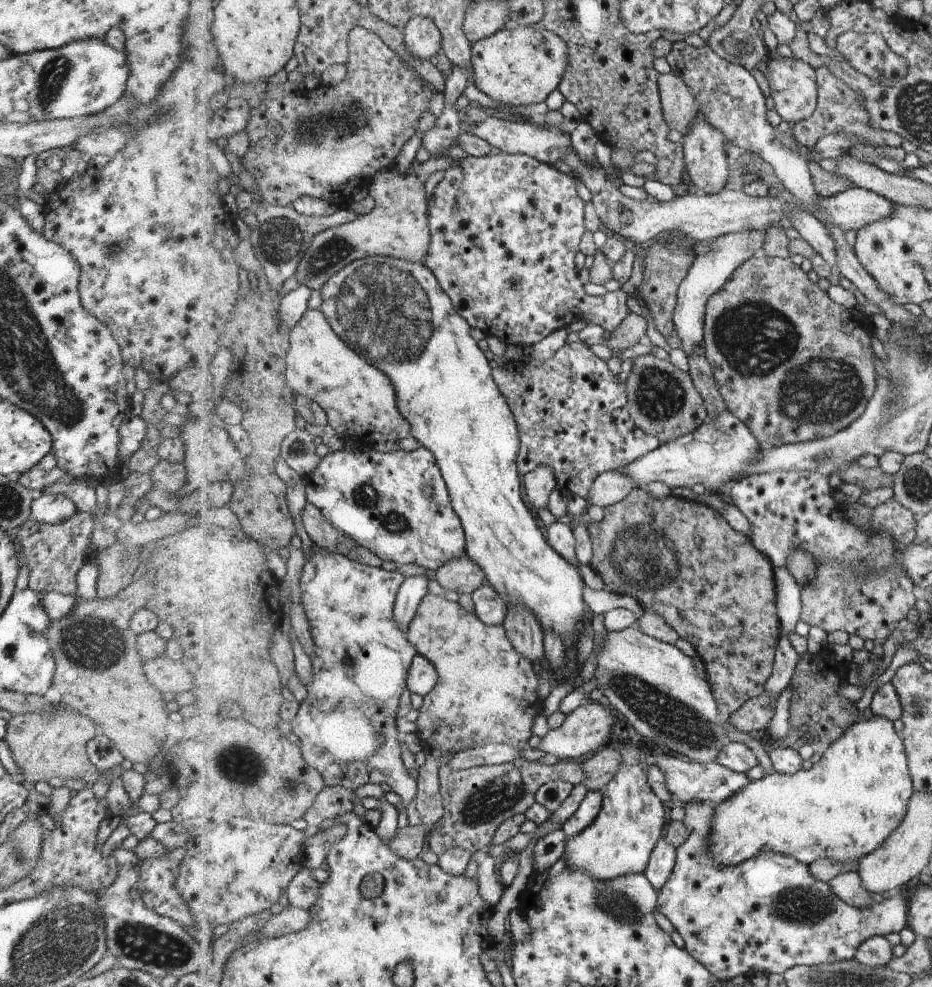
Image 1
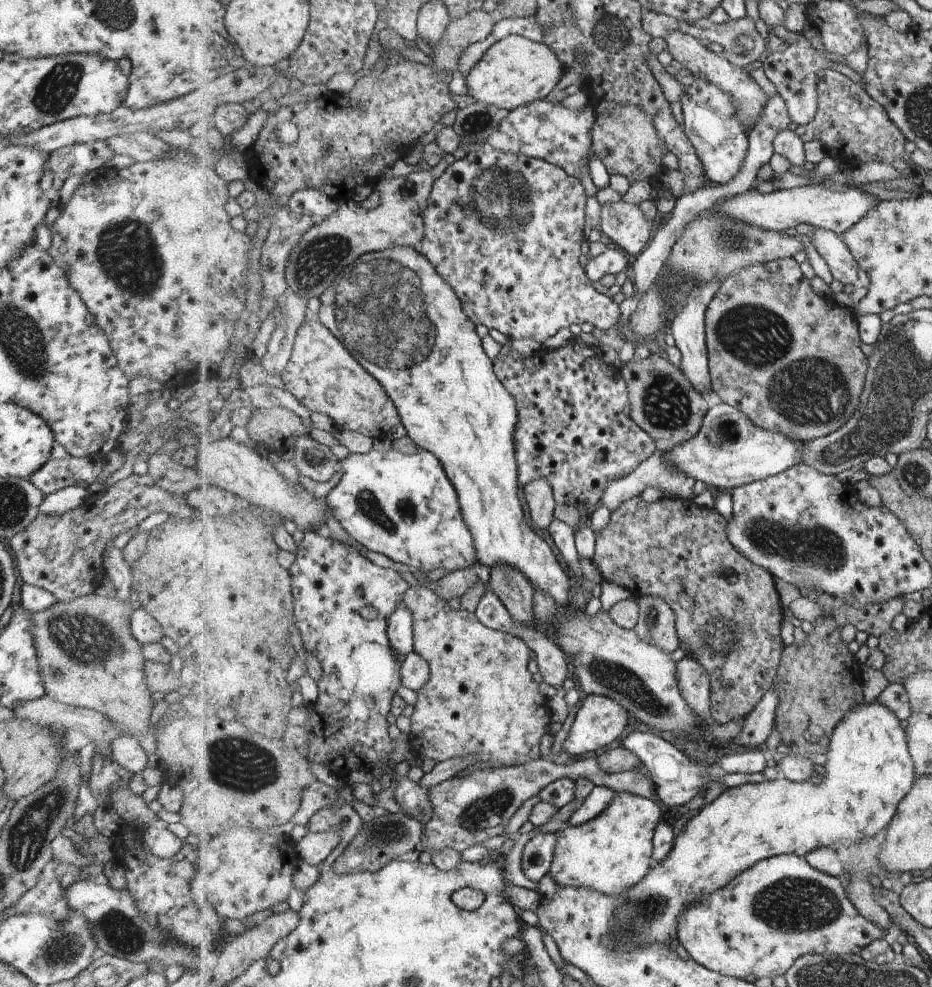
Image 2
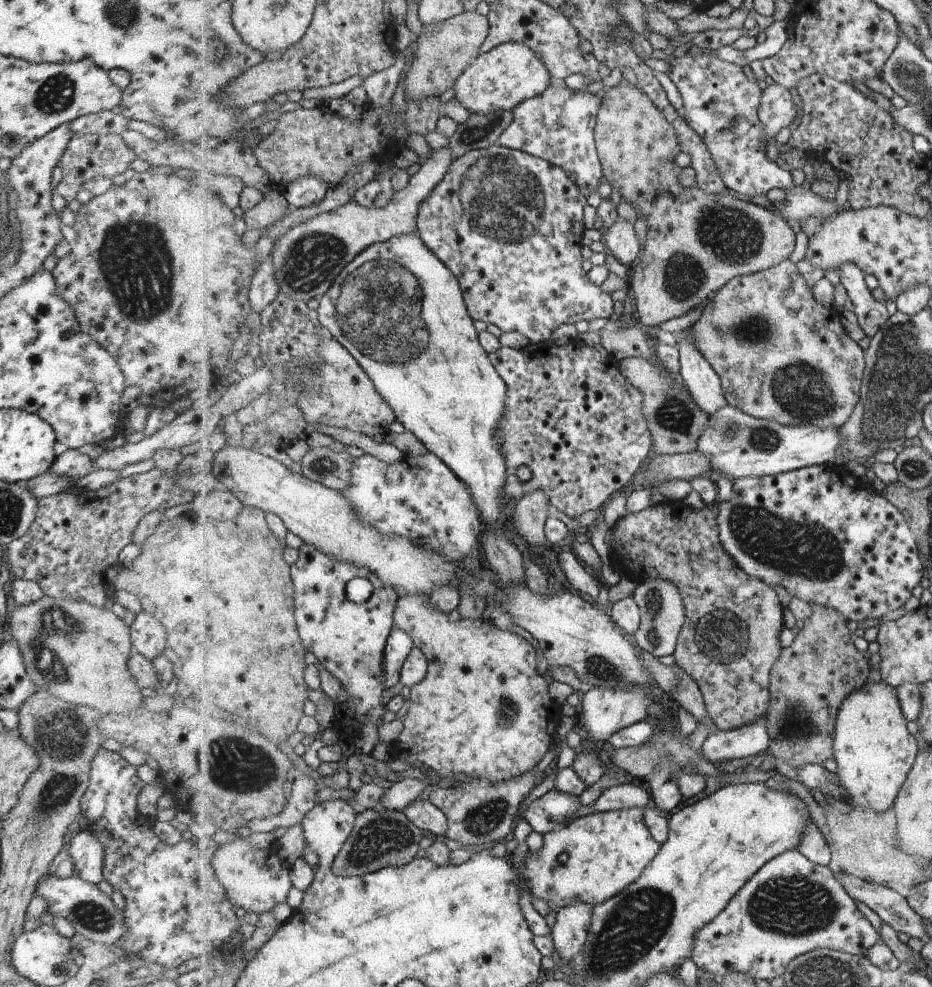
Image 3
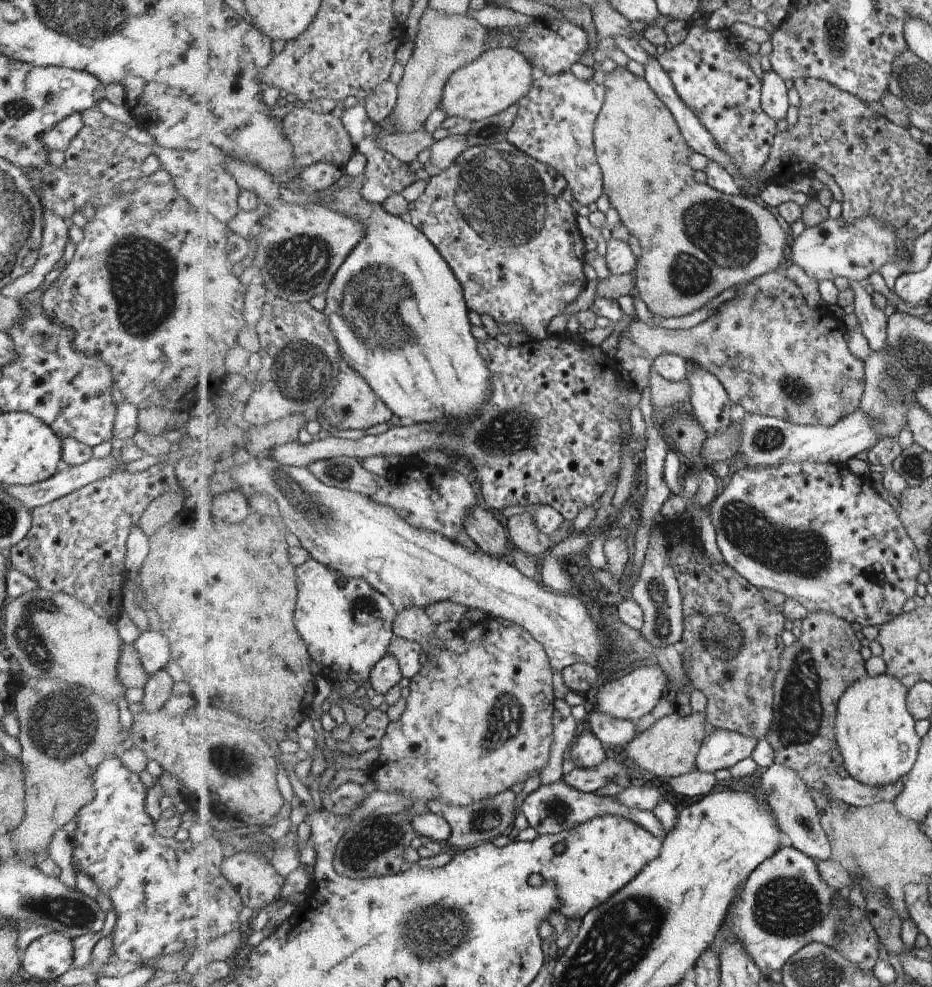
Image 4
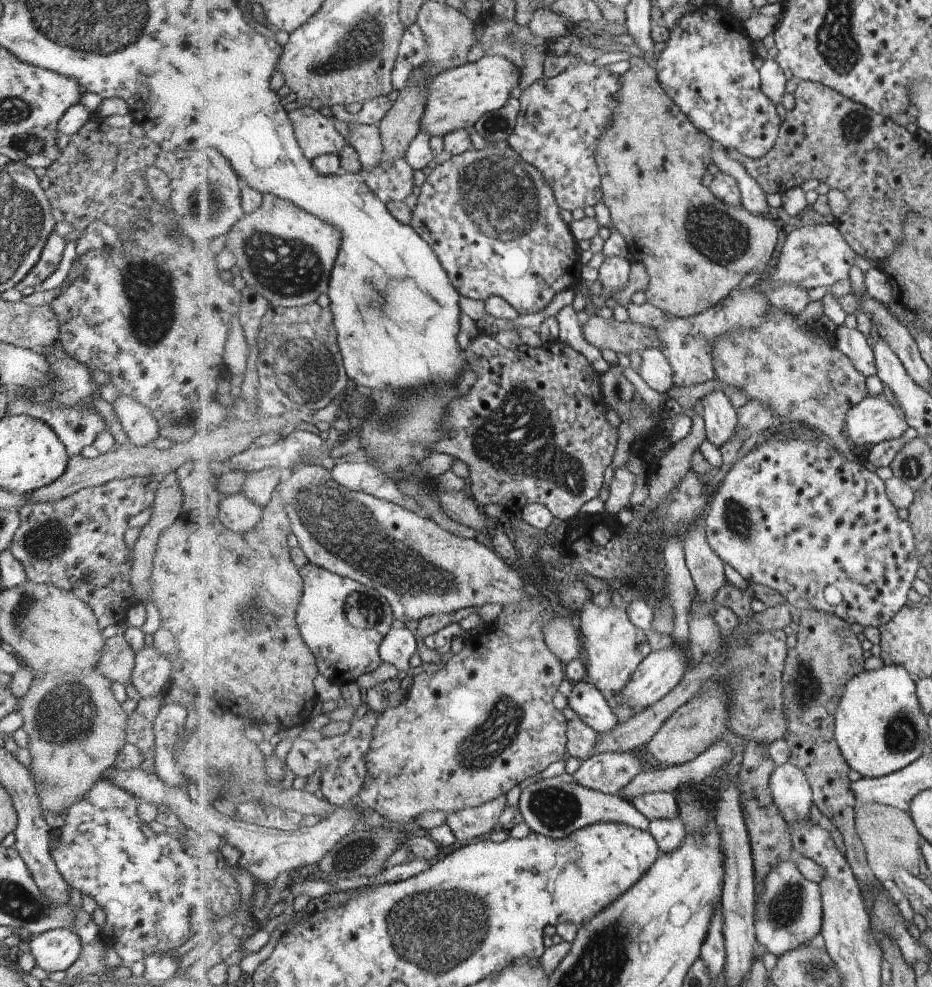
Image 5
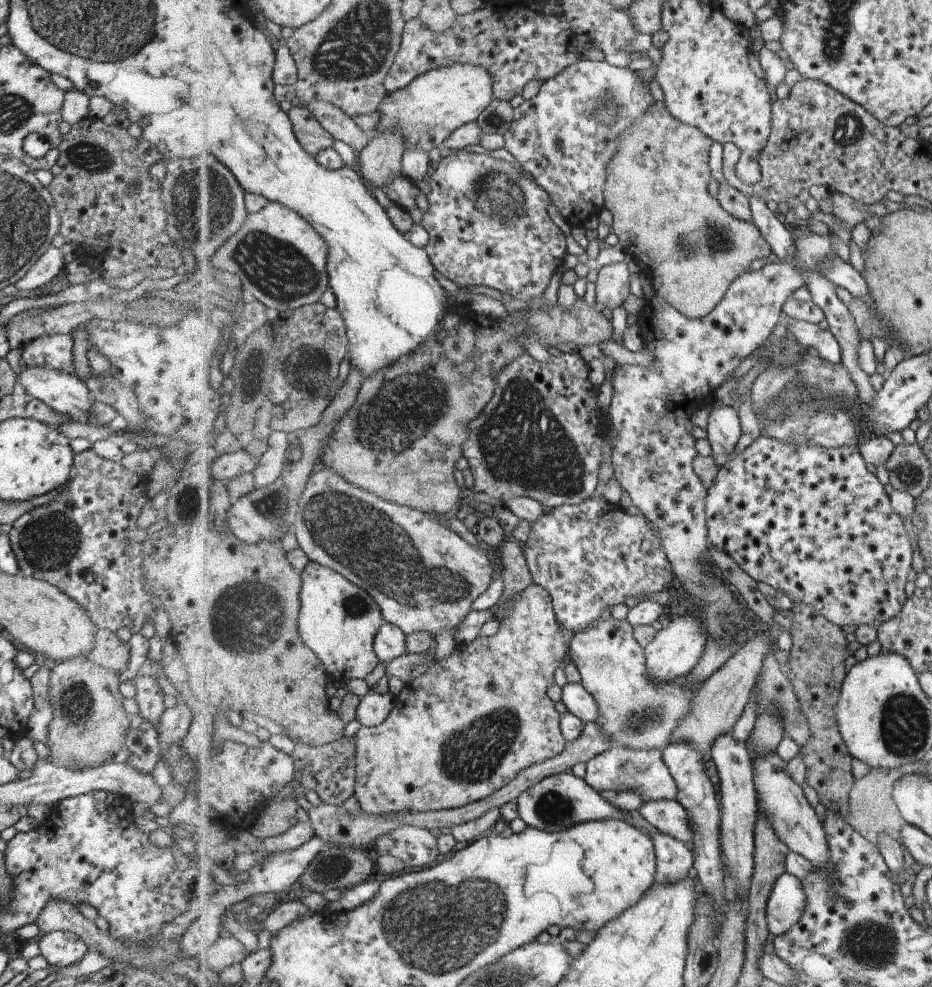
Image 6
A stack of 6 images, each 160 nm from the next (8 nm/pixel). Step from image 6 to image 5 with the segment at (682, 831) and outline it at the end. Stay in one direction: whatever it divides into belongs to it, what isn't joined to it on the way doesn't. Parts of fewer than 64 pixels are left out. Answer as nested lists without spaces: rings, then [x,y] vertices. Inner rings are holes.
[[[655,791],[639,795],[633,804],[650,821],[679,817],[679,806],[677,806],[677,800],[671,791]]]

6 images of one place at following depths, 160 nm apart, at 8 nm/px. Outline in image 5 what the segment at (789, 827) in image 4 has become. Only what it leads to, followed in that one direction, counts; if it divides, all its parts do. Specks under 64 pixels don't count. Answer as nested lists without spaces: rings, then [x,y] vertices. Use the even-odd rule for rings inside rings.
[[[791,762],[778,766],[772,774],[770,787],[778,809],[791,826],[809,819],[814,796],[807,775],[800,766]]]

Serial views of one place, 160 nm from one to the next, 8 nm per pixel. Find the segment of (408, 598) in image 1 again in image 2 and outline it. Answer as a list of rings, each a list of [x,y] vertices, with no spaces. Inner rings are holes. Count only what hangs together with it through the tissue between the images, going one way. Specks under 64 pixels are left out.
[[[401,604],[398,610],[390,616],[388,635],[392,647],[401,659],[414,651],[414,618],[412,612]]]

